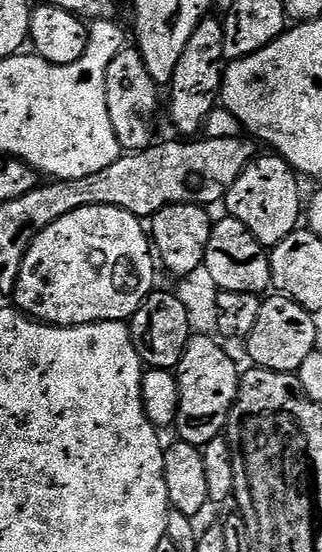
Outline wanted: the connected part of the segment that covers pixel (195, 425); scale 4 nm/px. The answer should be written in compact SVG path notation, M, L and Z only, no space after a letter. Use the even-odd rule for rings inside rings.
M194 333L183 352L176 371L179 384L179 412L176 433L180 441L203 448L211 440L222 437L229 425L229 417L241 393L242 371L232 362L228 349L205 334Z

